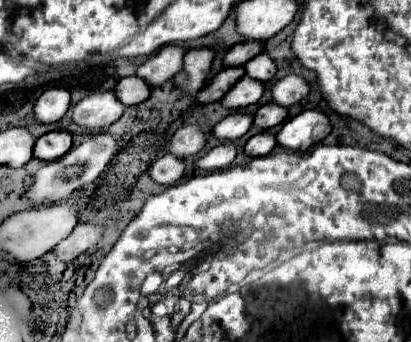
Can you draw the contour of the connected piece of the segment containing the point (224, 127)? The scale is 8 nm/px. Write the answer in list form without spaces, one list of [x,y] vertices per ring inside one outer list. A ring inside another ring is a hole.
[[[236,112],[236,114],[226,116],[222,122],[218,122],[212,128],[212,136],[218,140],[238,140],[240,136],[248,132],[250,126],[252,126],[252,116]]]

